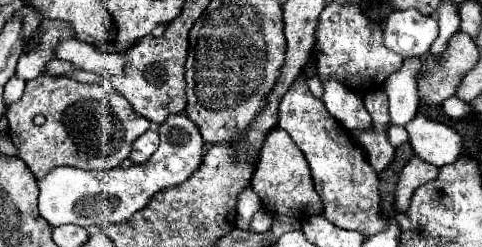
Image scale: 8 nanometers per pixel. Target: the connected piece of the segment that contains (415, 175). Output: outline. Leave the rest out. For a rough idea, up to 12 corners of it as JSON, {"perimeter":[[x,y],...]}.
{"perimeter":[[411,158],[401,170],[395,208],[407,212],[413,192],[439,174],[439,168]]}

